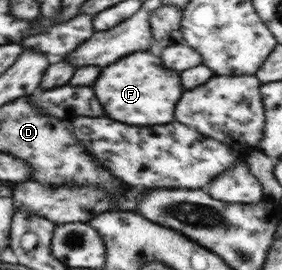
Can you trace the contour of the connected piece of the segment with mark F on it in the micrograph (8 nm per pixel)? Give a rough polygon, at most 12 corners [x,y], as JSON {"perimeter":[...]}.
{"perimeter":[[134,52],[94,82],[106,116],[174,120],[184,88],[158,56]]}

